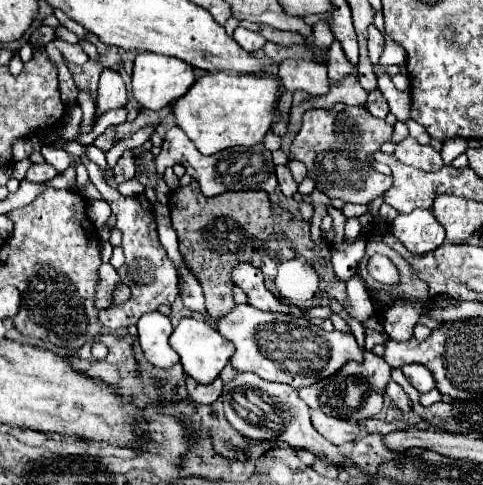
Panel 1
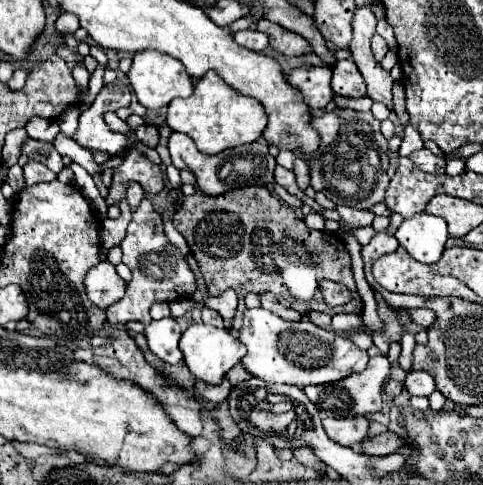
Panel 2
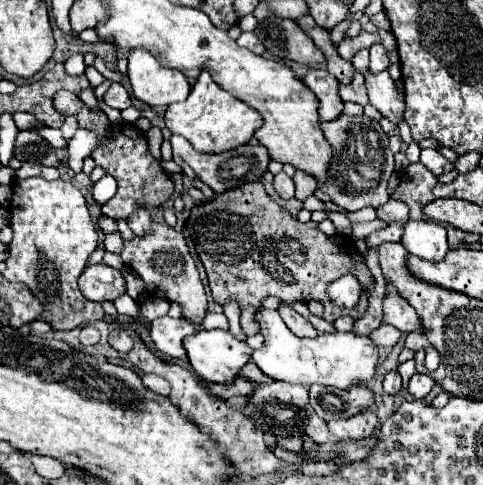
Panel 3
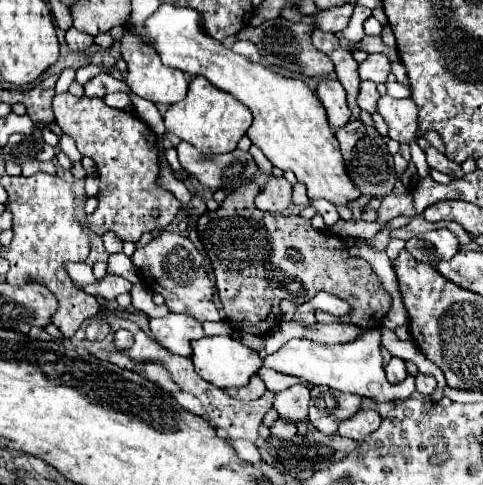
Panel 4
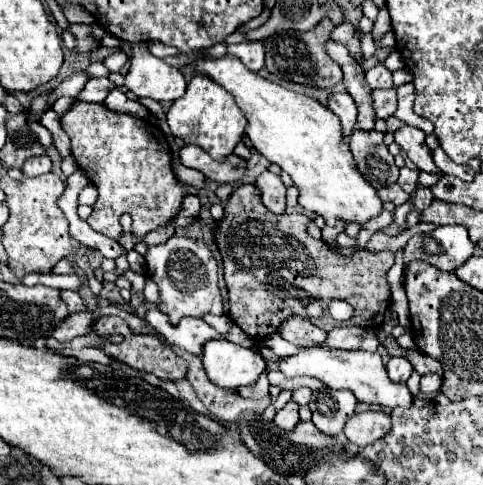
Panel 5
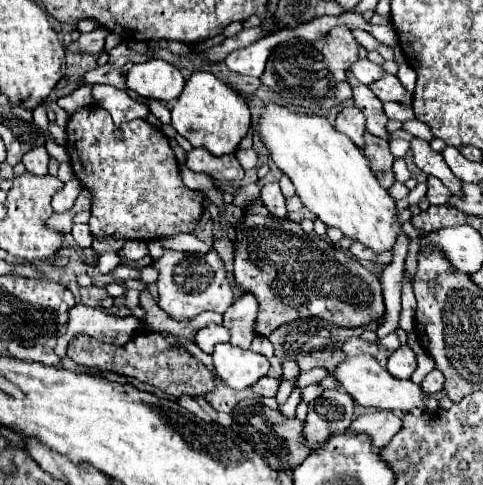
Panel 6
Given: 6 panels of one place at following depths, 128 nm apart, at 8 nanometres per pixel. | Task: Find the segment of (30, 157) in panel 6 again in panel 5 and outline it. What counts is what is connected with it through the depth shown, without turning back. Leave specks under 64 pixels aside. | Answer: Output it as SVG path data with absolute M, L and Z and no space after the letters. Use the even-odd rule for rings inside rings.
M29 122L29 128L36 134L38 141L45 147L52 145L52 136L50 132L39 122ZM46 154L42 156L34 156L34 158L28 158L22 166L22 172L26 176L40 176L40 174L46 174L50 172L50 158Z

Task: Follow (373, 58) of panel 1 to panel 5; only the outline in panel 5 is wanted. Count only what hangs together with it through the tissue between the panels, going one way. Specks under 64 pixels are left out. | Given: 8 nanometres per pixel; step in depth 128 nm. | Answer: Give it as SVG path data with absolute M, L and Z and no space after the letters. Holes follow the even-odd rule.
M386 6L379 9L376 22L374 22L374 30L372 30L372 36L378 40L382 34L386 34L388 30L391 30L391 19ZM378 64L378 66L370 68L370 70L366 70L366 82L374 90L378 90L378 88L380 90L394 88L394 84L392 84L392 72L384 64Z

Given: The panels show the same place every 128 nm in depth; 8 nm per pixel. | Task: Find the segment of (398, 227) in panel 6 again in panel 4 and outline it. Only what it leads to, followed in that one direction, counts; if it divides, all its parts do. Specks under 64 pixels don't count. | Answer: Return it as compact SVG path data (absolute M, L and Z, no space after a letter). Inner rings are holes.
M160 4L144 22L144 32L154 40L150 46L156 48L166 66L208 78L216 88L232 94L252 112L254 120L246 136L274 166L292 170L298 182L308 188L310 200L324 198L336 206L346 206L360 198L360 188L348 176L338 140L330 130L326 108L302 80L284 78L262 64L252 64L248 58L230 52L230 48L224 48L218 40L202 32L200 14L190 8Z

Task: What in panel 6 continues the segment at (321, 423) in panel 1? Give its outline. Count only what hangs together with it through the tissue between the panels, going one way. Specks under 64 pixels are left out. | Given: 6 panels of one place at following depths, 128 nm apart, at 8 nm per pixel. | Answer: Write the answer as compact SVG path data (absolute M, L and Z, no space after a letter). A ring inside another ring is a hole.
M376 410L362 414L350 426L350 430L354 432L368 434L376 448L388 446L388 442L400 432L400 428L402 428L402 420L390 410Z

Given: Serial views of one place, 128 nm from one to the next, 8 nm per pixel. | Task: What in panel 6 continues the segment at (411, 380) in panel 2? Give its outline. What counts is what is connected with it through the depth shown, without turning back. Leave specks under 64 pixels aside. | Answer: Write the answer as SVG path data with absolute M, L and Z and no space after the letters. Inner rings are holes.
M434 368L434 370L424 378L422 388L424 388L424 392L426 392L428 396L440 392L440 390L444 388L444 376L442 376L442 372L440 372L438 368Z

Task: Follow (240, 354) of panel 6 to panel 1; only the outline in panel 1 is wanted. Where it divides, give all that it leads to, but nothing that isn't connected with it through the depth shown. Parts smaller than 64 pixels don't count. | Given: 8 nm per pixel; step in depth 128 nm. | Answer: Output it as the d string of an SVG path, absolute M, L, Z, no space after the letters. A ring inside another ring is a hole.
M194 318L180 320L180 324L176 326L174 334L170 336L170 344L180 354L180 362L184 366L184 372L188 376L192 376L200 384L214 382L218 378L220 370L230 362L232 354L236 352L234 344L230 340L226 340L224 336L220 336L218 330L214 330L208 322L194 320Z

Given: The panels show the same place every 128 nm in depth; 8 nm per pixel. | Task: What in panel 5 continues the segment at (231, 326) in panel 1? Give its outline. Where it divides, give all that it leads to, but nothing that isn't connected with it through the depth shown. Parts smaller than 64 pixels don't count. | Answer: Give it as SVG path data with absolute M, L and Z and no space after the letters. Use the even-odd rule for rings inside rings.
M300 348L296 356L290 356L282 360L280 372L286 378L296 376L316 376L320 378L328 388L334 390L350 390L358 402L374 404L374 406L386 406L386 408L410 408L412 406L412 394L406 384L396 384L388 378L386 368L382 364L382 358L378 352L364 352L364 350L332 350L332 348Z

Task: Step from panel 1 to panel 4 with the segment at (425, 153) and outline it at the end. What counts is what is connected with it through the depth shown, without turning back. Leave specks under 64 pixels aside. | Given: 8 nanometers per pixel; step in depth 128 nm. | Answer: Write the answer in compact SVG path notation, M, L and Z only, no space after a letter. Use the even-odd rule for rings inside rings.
M432 146L426 150L426 160L428 160L428 166L430 166L430 168L436 168L436 170L448 174L450 178L462 178L462 176L464 176L462 168L460 168L456 162L448 160L442 152L438 152L438 150L432 148Z

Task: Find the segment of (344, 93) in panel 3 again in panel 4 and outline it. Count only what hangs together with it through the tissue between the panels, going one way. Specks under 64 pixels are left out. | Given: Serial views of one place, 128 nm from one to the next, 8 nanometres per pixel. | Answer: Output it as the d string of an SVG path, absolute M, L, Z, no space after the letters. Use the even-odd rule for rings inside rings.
M364 80L362 86L360 86L360 94L358 94L358 106L362 110L366 110L368 114L374 114L378 100L380 100L380 94L376 90L376 84Z

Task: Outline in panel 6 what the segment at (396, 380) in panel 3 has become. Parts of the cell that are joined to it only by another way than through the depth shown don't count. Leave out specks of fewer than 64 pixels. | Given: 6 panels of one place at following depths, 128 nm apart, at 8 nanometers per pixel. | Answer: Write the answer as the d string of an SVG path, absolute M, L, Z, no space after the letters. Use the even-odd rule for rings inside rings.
M402 345L388 358L388 372L396 378L410 378L416 370L416 354L410 350L410 346Z

